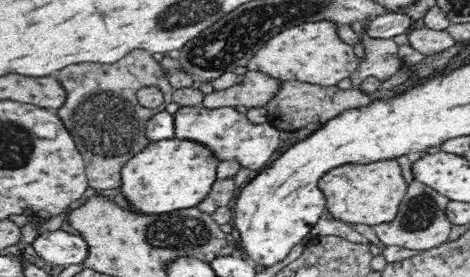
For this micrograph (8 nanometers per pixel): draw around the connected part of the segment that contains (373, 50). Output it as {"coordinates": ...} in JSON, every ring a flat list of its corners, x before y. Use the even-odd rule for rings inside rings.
{"coordinates":[[364,32,361,42,364,57,358,62,357,70,350,74,353,86,359,86,369,76,375,76,382,82,403,66,397,55,399,45,393,39,371,38]]}

